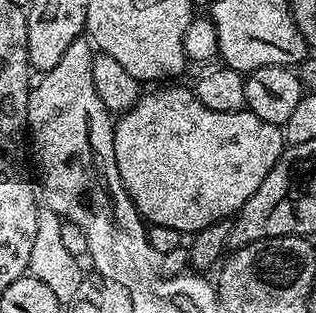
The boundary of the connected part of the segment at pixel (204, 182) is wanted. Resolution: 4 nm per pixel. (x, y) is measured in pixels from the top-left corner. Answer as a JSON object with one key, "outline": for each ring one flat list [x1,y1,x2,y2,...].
{"outline":[[167,84,162,88,152,89,155,90,152,94,144,93,139,97,133,109,118,115,117,121,114,123,113,152,116,153,117,170,124,182,124,188,139,210,144,222,152,226,164,225,166,228,179,230,183,236,191,236,201,228,209,228,209,224,230,219,238,214,239,209,245,204,245,200,249,200,249,196,253,196,253,192,257,192,257,188,261,188,261,180,265,180,265,176,269,176,269,172,275,167,279,157,283,155,285,143,280,127,261,120,261,116,251,113,250,110,244,108,232,114,213,112,213,108,205,108,205,104,201,104,201,100,197,100,194,89,187,87,186,90,183,86,175,85,179,84]]}

